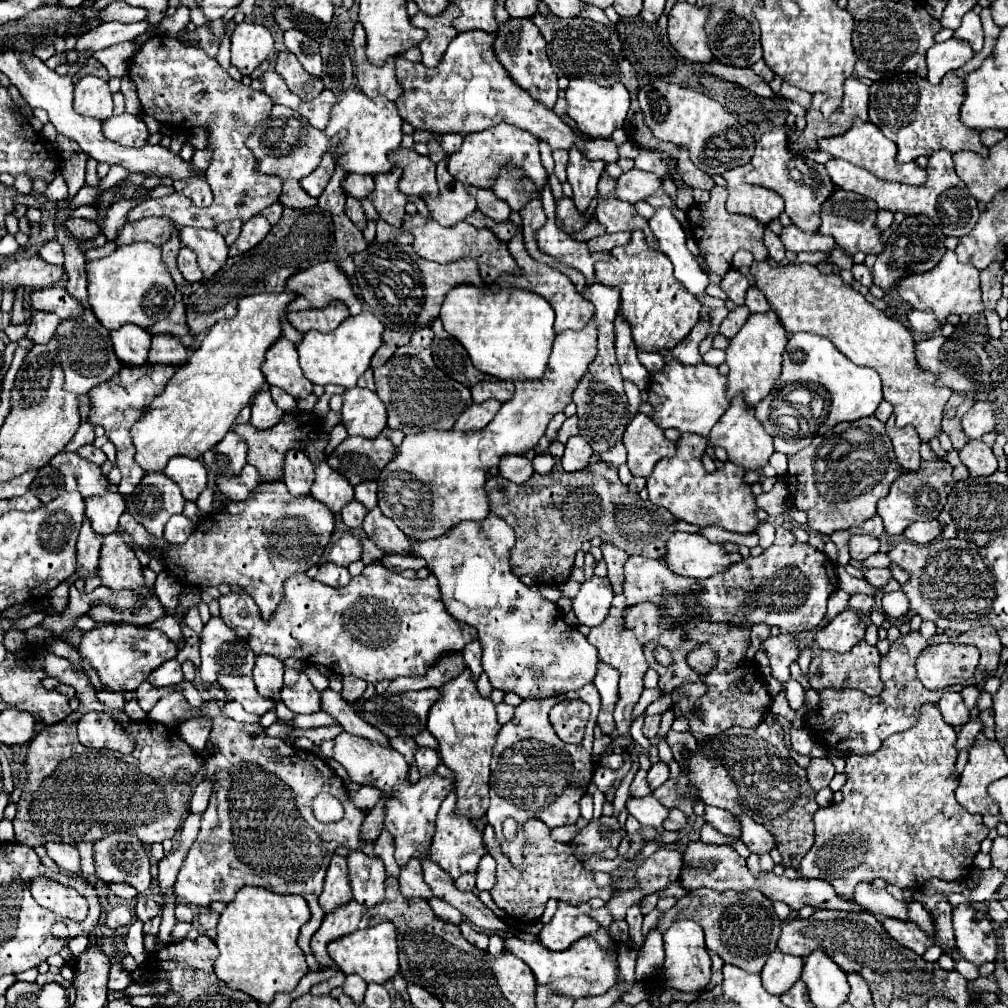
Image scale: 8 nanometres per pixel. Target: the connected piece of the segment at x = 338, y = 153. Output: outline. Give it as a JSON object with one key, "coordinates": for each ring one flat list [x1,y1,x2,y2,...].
{"coordinates":[[360,91,342,93,338,103,332,107,330,123,324,133,330,137,336,135,336,131,340,129,346,129,348,137,340,141,336,149,332,149,336,165,340,165,348,173,358,175,376,175,380,171,392,169,388,153,398,149,402,141,402,119,392,101,388,101,384,95,380,95,378,99,370,99]]}

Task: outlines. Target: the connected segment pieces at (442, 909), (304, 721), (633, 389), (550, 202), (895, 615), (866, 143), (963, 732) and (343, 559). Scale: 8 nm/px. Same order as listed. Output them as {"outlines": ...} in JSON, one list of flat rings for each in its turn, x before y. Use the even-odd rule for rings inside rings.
{"outlines":[[[432,897,428,903,430,903,432,911,434,911,440,919,444,919,444,921,448,921,448,923,454,923,454,925,460,925,460,923,462,923,462,913,460,913,456,907,452,907,450,903,446,903,446,901,438,899,438,897]],[[312,713,312,715,296,715,292,721,282,721,290,727,298,727,298,729,316,729,316,727,324,727,324,725,334,725,336,721,330,715,324,713]],[[624,381,624,389,626,389,628,401,630,401,630,411,632,411,632,415,636,415,636,413,638,413,638,407,640,407,640,403,642,403,642,399,640,399,640,389,638,389,632,381]],[[548,184,542,190,542,206,547,221,546,225,538,231,540,251,546,255,552,255,554,259,560,259,562,263,568,263,570,267,576,267,586,277,586,281,592,285,594,283,594,263,608,261,612,255,610,253,590,253,584,241,576,241,572,235,562,233,556,227,555,201]],[[896,591,896,593,886,593,882,597,882,609,888,617,892,619,900,619,904,617,906,613,910,613,910,601,906,599,906,595,902,591]],[[856,119,848,133,844,133,840,137,832,137,832,139,820,139,818,147,820,147,820,151,826,151,838,159,844,159,848,163,868,169,870,173,874,173,880,179,898,181,898,183,906,183,906,185,924,185,926,183,926,171,920,169,920,173,918,173,918,165,914,161,912,161,912,165,898,165,896,143,886,139,884,133,880,129,876,129,872,123,862,123,860,119]],[[980,717,978,719,970,719,966,725,962,725,962,729,960,729,960,733,958,733,958,741,956,741,956,749,958,751,962,751,962,749,968,749,972,743,974,743,974,739,976,739,976,735,982,731,982,721,980,721]],[[344,535,330,549,328,561,336,563,336,565,342,565,342,567,348,567,350,563,358,561,360,555,362,555,362,543,360,543,360,539,354,537,354,535]]]}

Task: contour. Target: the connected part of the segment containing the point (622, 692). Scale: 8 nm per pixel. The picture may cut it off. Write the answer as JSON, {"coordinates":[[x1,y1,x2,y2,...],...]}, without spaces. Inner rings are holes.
{"coordinates":[[614,595,614,601,612,601,612,607,610,607,608,617,606,617,598,627,592,627,590,633,588,633,588,641,598,649,600,661,604,661,606,665,614,667,614,669,620,673,620,685,618,685,618,695,620,695,620,699,618,699,616,709,614,709,614,721,616,721,616,729,618,729,620,735,624,735,624,733,630,731,632,707,636,705,640,693,644,691,642,677,644,677,644,673,648,671,644,653,642,653,642,645,636,643,636,639,632,639,632,633,624,627,624,619,622,619,624,609,626,609,624,595]]}

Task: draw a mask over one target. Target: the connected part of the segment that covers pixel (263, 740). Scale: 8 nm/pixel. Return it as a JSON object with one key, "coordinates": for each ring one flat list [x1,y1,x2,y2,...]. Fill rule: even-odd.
{"coordinates":[[218,701,204,703,202,711,204,711,204,715,210,715,214,719,214,725,210,731,210,741,216,743,220,751,214,753,212,757,204,759,204,765,202,765,200,773,196,775,196,779,216,777,216,785,214,785,208,809,204,811,198,837,192,843,192,847,188,849,184,863,178,871,174,895,180,903,196,905,196,907,208,907,212,901,230,903,234,899,234,895,238,893,238,889,244,885,264,887,264,889,268,889,272,893,280,893,280,895,300,895,308,901,312,919,308,921,308,925,304,925,300,929,298,945,304,953,310,953,310,937,318,931,318,927,324,919,324,911,318,905,318,897,322,893,324,875,326,875,330,857,334,855,336,847,340,847,340,845,350,847,350,849,358,849,364,845,360,841,360,825,362,825,366,813,352,805,352,801,348,799,348,795,344,791,342,779,312,751,300,751,300,749,284,743,282,739,266,737,264,729,258,723,244,725,244,723,236,723,236,721,224,717,220,713],[250,729,254,733,258,733,256,739,250,735],[320,791,336,791,336,799,340,799,340,803,344,805,342,821,338,821,338,823,316,821,310,805,312,805,312,799]]}

